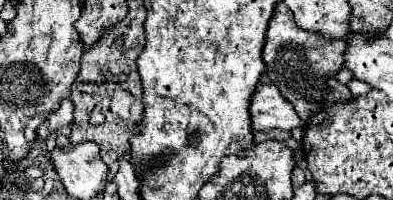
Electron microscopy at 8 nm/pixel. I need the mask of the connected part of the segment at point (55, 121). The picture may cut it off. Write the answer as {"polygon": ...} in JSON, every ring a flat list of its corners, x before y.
{"polygon":[[62,99,58,111,54,111,38,129,38,139,46,139,50,133,54,133,56,129,64,127,64,125,70,125,72,123,72,111,74,111,74,105,70,99]]}

